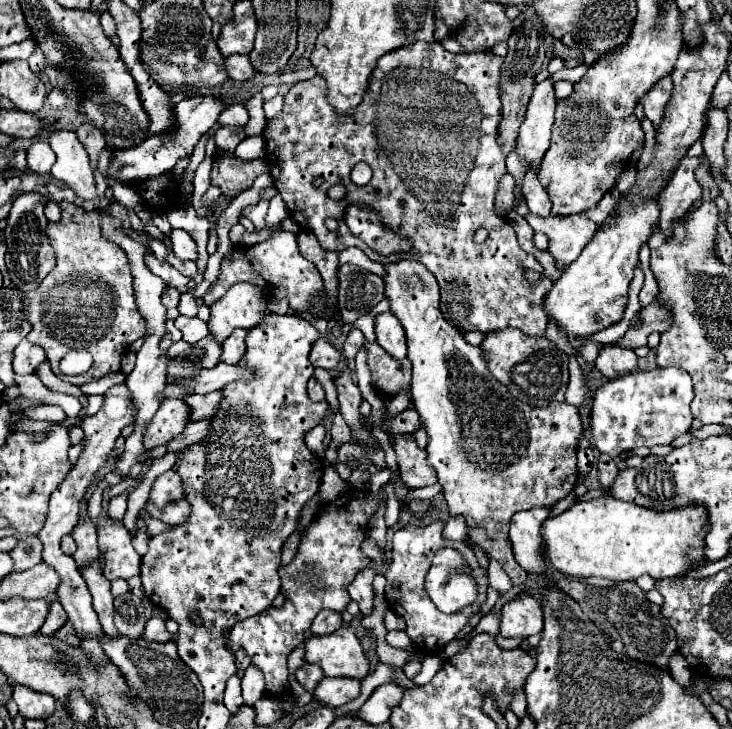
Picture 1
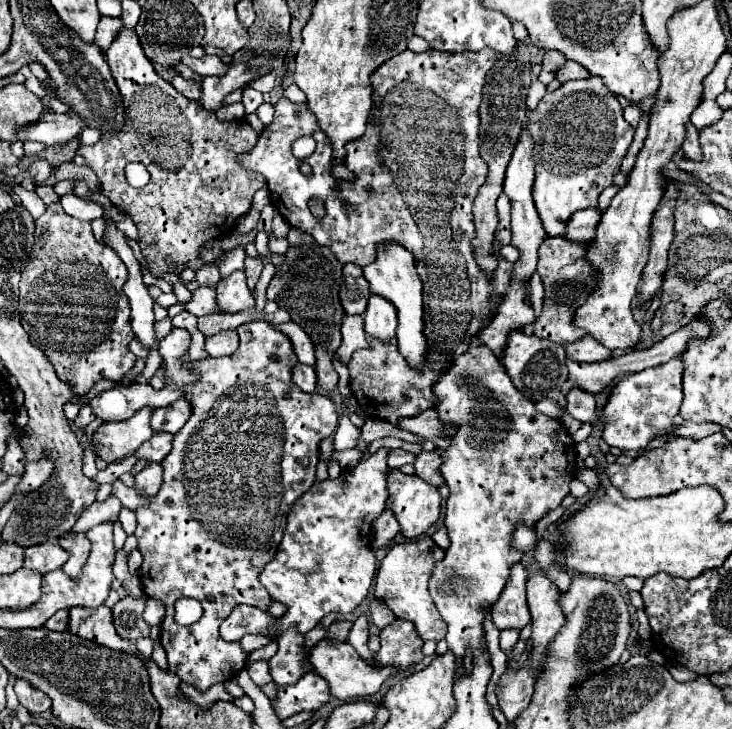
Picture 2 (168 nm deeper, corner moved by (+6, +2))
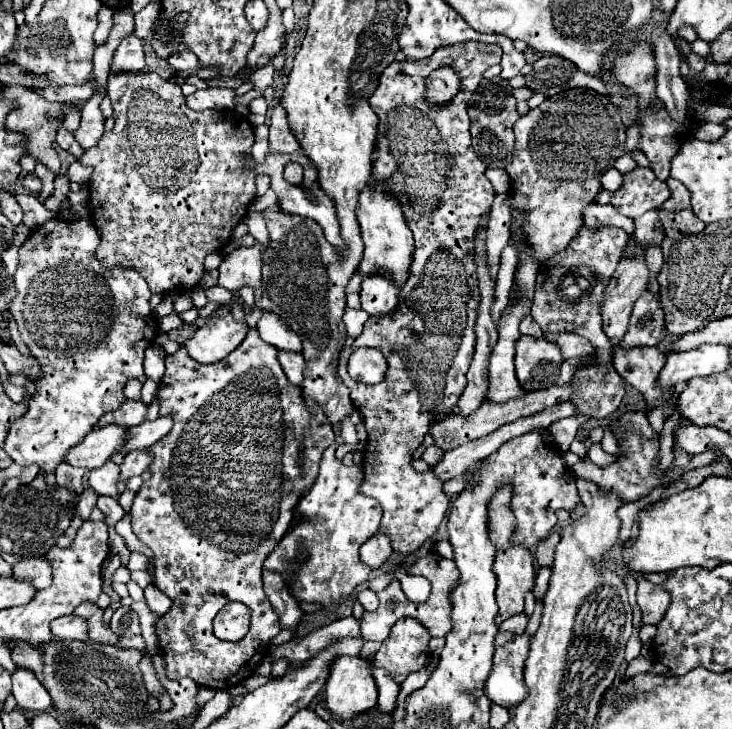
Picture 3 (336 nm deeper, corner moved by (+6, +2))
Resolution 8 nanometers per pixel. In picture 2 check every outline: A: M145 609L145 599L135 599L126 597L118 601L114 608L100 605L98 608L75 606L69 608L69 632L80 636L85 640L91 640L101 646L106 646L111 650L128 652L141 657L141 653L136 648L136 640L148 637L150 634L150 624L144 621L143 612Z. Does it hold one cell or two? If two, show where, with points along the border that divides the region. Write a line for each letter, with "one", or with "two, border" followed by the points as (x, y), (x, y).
A: two, border (111, 609), (115, 630), (122, 637), (135, 641)

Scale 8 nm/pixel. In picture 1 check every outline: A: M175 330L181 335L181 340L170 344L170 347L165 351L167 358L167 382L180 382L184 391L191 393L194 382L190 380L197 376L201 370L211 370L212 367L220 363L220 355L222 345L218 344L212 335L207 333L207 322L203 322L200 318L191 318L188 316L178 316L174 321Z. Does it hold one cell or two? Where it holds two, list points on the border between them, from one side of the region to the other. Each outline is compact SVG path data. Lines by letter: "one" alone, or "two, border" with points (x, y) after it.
A: two, border (208, 334), (195, 342), (181, 339)

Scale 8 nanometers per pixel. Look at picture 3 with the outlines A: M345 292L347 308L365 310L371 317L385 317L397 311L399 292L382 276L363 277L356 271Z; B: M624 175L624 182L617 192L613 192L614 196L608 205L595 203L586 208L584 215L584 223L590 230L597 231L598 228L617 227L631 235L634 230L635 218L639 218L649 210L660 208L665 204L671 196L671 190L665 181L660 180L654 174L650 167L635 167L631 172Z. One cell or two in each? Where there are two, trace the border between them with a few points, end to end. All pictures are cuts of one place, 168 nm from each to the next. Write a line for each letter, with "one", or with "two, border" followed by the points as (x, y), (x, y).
A: two, border (363, 277), (359, 292), (361, 308)
B: two, border (610, 204), (622, 214), (634, 219)

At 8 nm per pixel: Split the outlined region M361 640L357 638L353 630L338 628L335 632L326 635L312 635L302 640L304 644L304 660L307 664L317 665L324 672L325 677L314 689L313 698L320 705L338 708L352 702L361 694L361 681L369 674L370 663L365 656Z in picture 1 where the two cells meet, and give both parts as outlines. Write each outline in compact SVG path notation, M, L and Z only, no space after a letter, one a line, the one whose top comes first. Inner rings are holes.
M350 627L338 628L331 634L312 635L310 638L302 640L306 651L304 660L307 664L317 665L321 668L325 677L349 677L362 681L369 674L370 663L360 642L361 640Z
M324 677L314 689L313 698L320 705L338 708L361 694L361 681L349 677Z

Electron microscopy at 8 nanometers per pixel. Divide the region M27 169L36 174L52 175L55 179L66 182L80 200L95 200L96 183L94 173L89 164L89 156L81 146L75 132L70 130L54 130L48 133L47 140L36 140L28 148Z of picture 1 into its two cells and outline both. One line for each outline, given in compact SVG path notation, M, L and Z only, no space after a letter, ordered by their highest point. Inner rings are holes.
M54 130L48 133L48 145L56 156L50 175L66 182L80 200L95 200L96 183L89 156L75 132Z
M36 140L28 148L27 169L36 174L50 175L56 156L47 140Z

